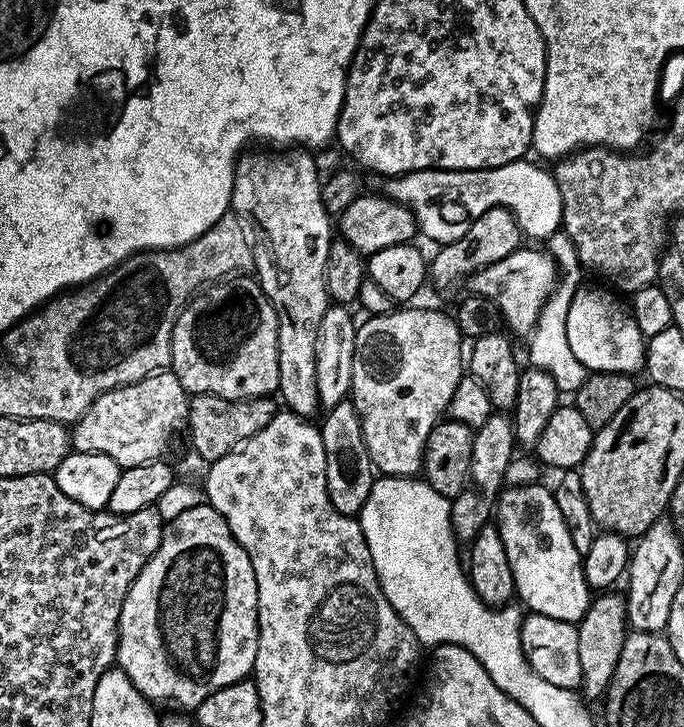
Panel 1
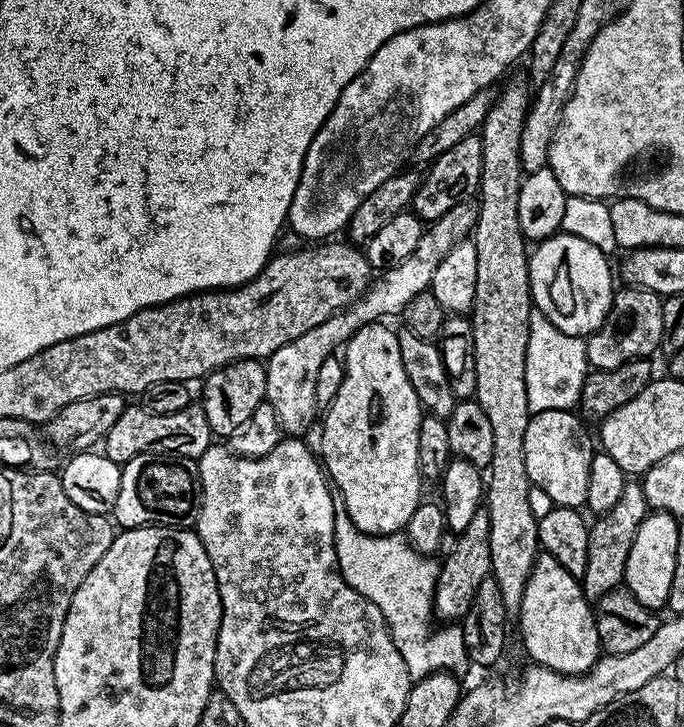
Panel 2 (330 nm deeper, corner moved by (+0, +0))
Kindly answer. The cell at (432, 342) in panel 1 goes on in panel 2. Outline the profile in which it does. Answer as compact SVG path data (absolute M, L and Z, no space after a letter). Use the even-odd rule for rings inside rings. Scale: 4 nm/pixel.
M384 322L367 324L349 338L342 352L342 387L338 389L332 405L323 413L324 429L320 432L320 448L318 447L319 459L326 469L327 479L334 485L342 501L343 511L344 508L348 511L353 526L360 531L357 533L365 537L399 533L406 528L415 508L422 503L422 477L418 460L422 407L403 369L397 333L386 325Z

